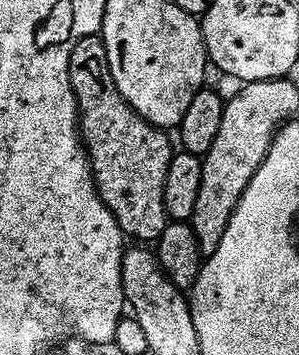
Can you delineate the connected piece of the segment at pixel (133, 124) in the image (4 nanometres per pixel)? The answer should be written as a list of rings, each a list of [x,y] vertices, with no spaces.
[[[101,34],[80,37],[72,49],[72,57],[68,61],[68,73],[72,93],[78,106],[78,130],[82,136],[82,145],[86,149],[86,157],[90,160],[90,171],[94,174],[94,187],[98,190],[100,201],[116,217],[116,225],[123,236],[134,241],[157,241],[161,239],[168,222],[164,209],[164,177],[168,174],[168,161],[174,155],[175,148],[170,147],[170,139],[165,130],[152,125],[116,89],[116,81],[112,81],[112,69],[108,69],[108,53],[104,49]]]

